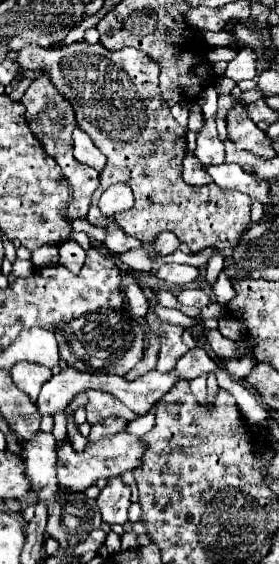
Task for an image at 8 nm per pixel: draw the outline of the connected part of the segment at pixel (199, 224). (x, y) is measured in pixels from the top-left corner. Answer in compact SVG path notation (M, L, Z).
M75 42L65 48L37 48L33 44L17 54L21 70L41 70L51 74L57 90L71 102L77 124L87 132L93 144L107 156L107 166L101 172L101 184L93 194L87 220L93 226L105 228L107 218L99 212L99 196L117 182L133 188L135 206L129 212L115 216L119 228L145 244L153 244L159 232L173 232L189 246L193 254L203 248L235 248L251 224L251 198L247 194L219 188L217 184L193 188L181 178L181 162L185 158L185 128L175 122L167 104L161 104L159 64L149 60L137 48L117 52L101 44Z

